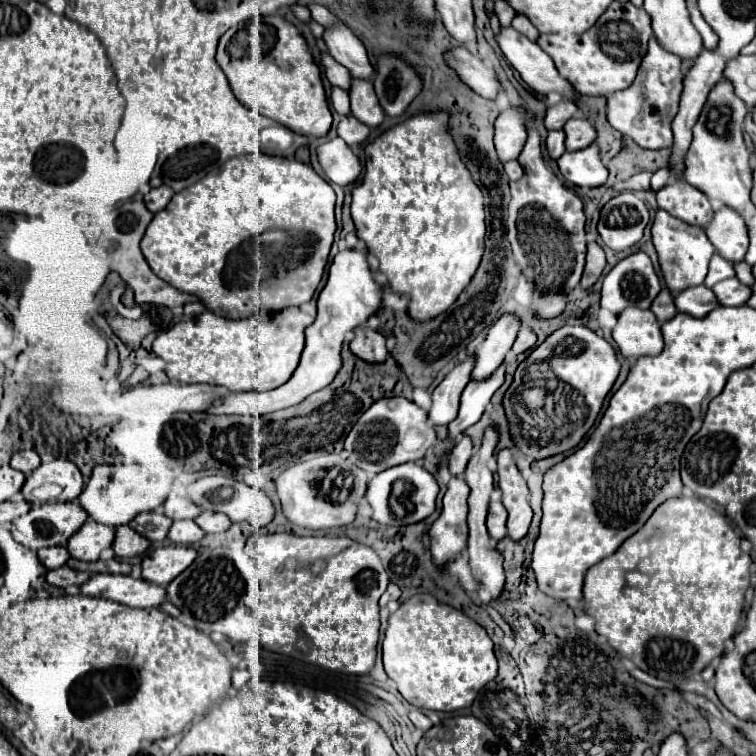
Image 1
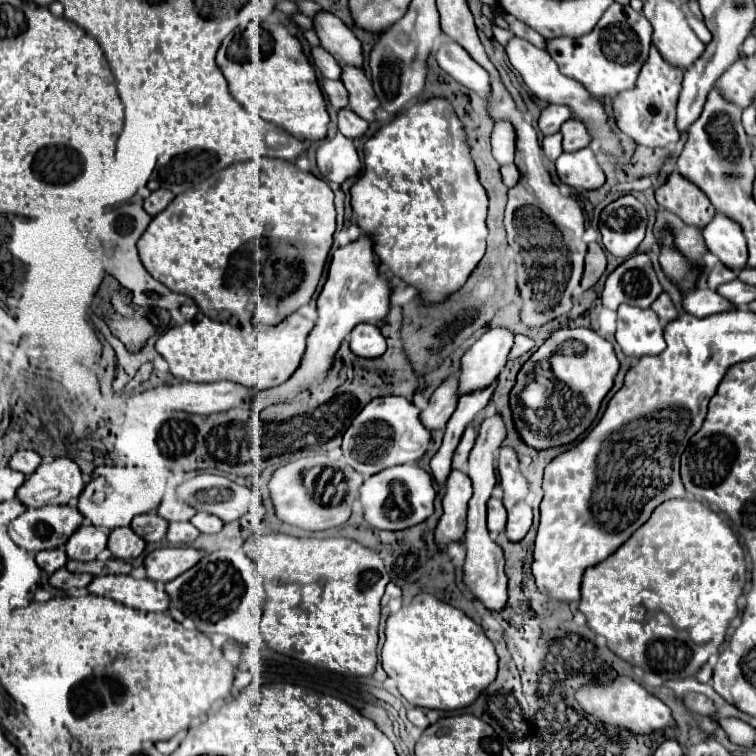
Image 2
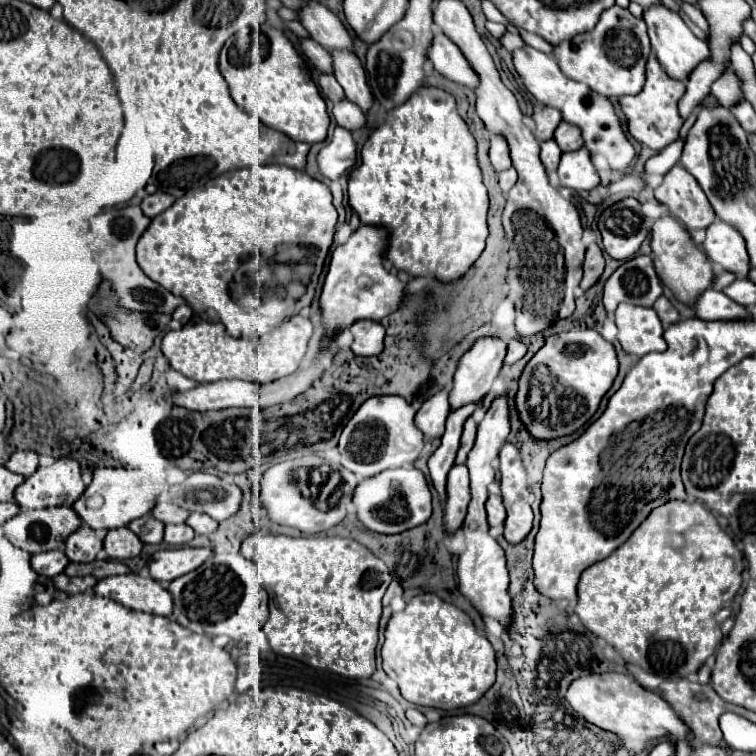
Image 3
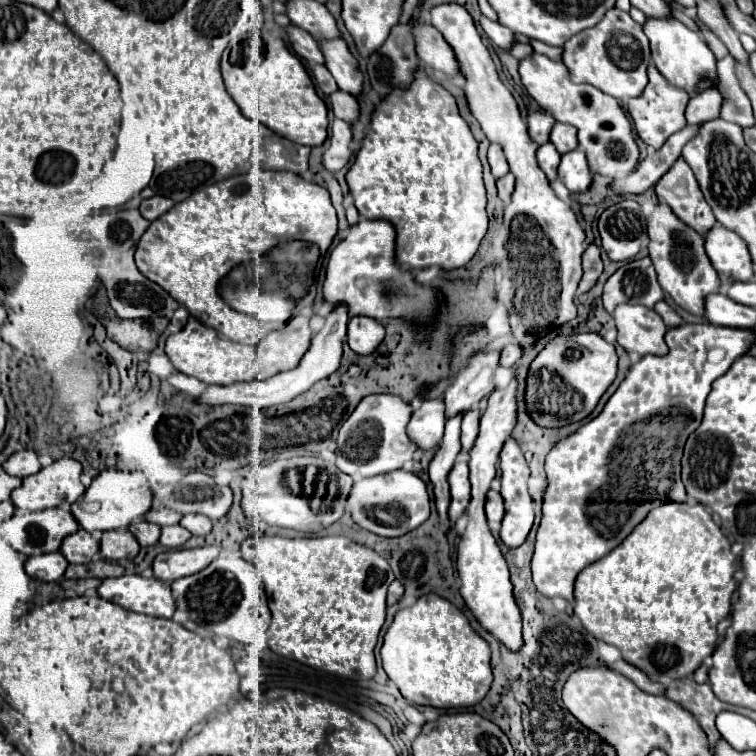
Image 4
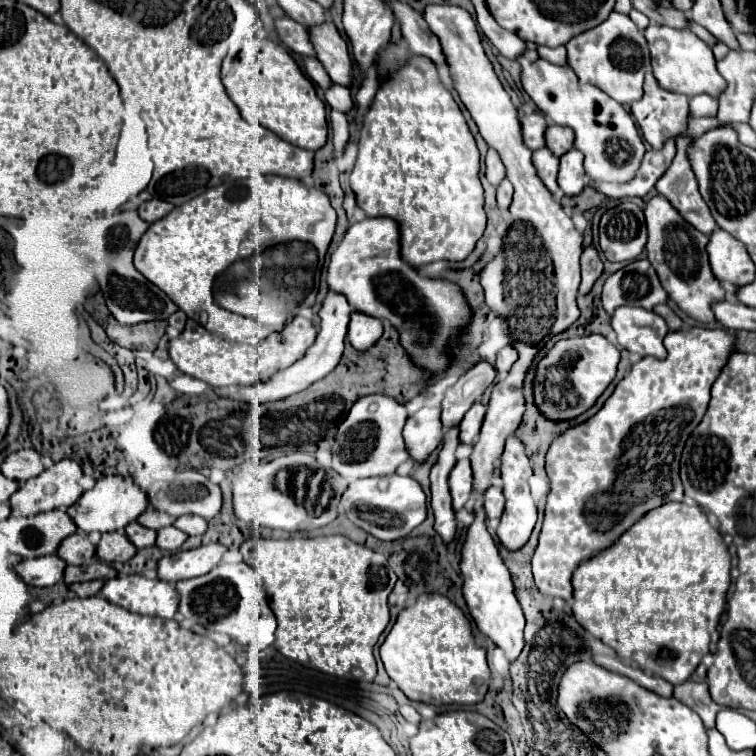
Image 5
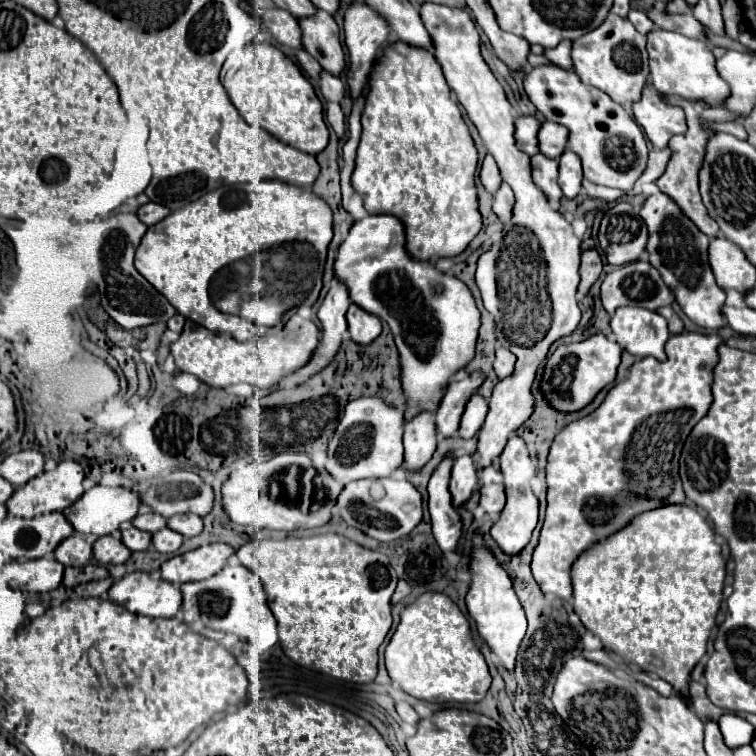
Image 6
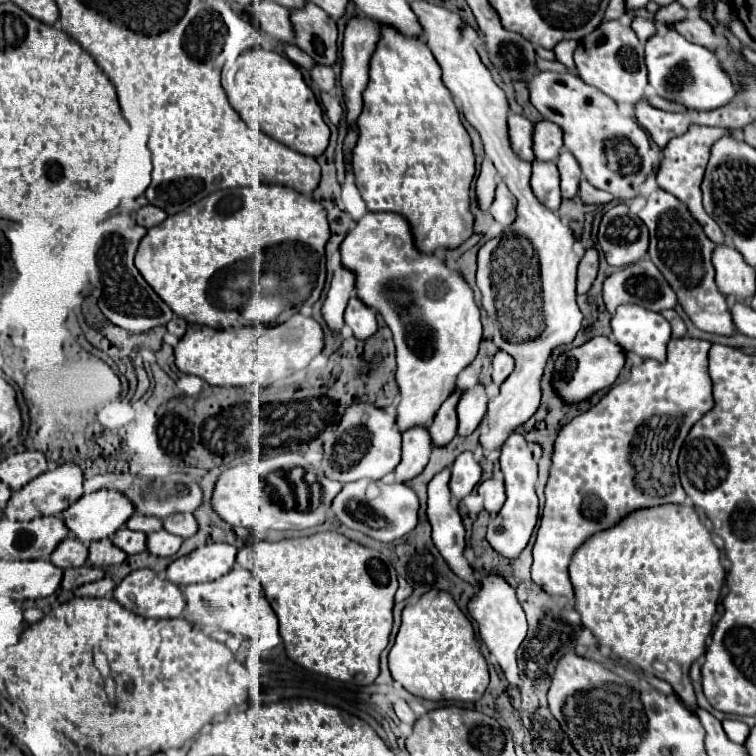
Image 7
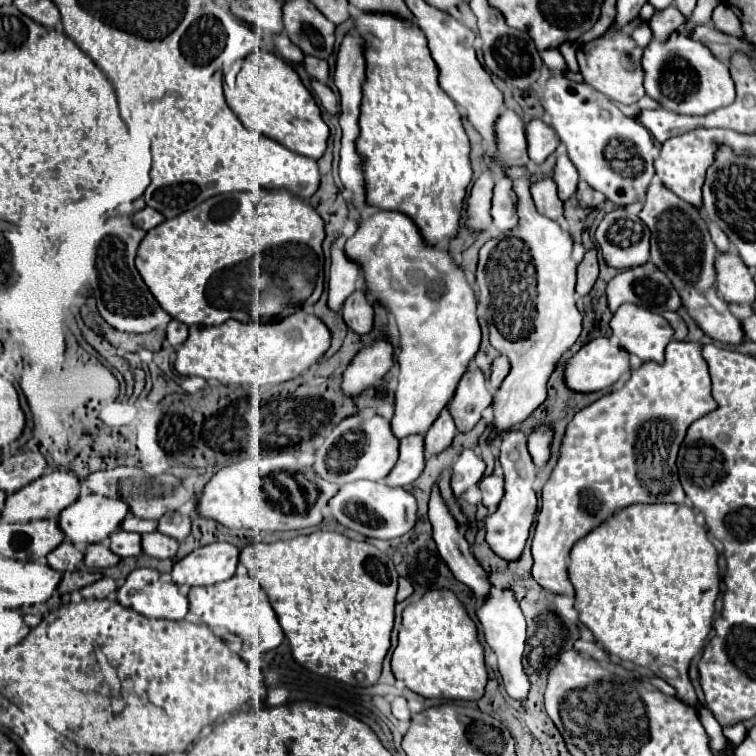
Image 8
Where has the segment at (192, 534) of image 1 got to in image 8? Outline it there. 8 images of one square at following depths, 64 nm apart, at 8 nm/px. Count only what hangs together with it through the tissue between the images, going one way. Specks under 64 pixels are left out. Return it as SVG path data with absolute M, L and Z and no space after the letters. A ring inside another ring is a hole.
M160 532L142 534L142 552L154 558L174 558L178 544L180 544L178 540Z

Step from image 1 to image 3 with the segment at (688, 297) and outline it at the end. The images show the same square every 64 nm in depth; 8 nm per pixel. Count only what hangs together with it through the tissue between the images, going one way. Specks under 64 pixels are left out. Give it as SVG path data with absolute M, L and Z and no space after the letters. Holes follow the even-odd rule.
M708 288L694 302L694 312L700 320L744 320L748 318L746 308L730 300L726 294Z

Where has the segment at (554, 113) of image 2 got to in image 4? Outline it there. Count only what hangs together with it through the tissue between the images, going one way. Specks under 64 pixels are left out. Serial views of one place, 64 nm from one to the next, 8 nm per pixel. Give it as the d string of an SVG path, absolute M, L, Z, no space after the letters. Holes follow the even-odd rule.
M532 112L528 116L528 130L534 142L538 144L546 144L550 140L550 130L556 124L554 116L550 116L548 112Z

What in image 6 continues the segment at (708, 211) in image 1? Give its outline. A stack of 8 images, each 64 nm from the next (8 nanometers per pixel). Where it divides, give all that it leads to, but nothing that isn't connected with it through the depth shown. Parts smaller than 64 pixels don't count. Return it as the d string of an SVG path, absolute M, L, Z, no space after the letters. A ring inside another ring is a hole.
M664 96L663 100L667 104L684 108L686 120L688 120L688 130L686 130L686 134L674 136L674 138L670 140L672 158L670 158L670 162L668 162L666 172L656 180L656 184L658 184L658 188L660 188L666 196L670 196L670 198L678 204L678 208L698 226L700 232L704 232L708 238L716 238L716 236L720 234L718 224L708 216L706 206L702 204L700 192L698 192L698 170L700 170L700 166L702 166L702 158L704 158L704 152L702 152L702 150L704 150L704 146L706 146L706 138L710 138L710 132L700 126L700 109L695 104L688 102L688 100L679 100L666 96Z

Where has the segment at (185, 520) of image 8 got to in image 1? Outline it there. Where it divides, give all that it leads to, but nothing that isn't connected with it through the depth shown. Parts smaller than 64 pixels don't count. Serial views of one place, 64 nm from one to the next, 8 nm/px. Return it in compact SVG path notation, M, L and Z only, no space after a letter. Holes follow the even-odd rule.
M202 512L198 518L196 518L196 524L206 532L206 534L214 534L214 532L224 532L232 526L230 518L226 514L220 514L220 512Z

